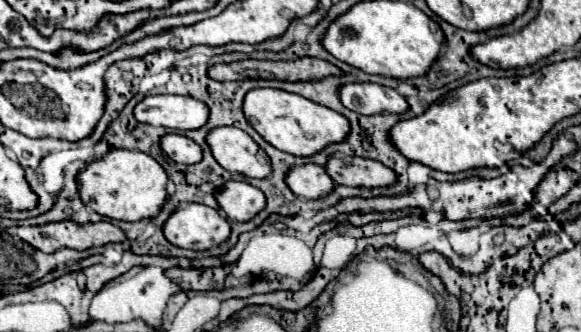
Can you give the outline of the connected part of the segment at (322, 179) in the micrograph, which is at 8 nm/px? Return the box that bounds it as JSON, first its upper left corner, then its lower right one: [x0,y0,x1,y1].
[286,163,336,199]

